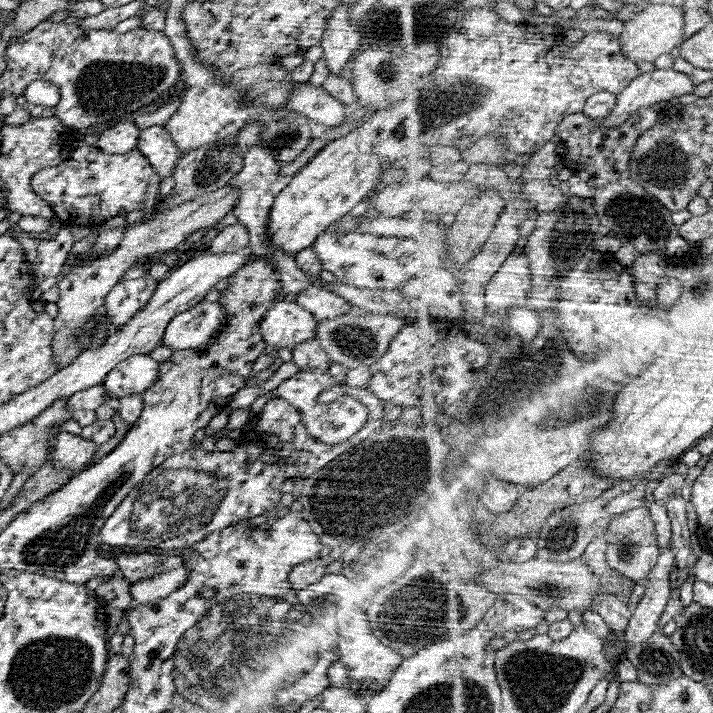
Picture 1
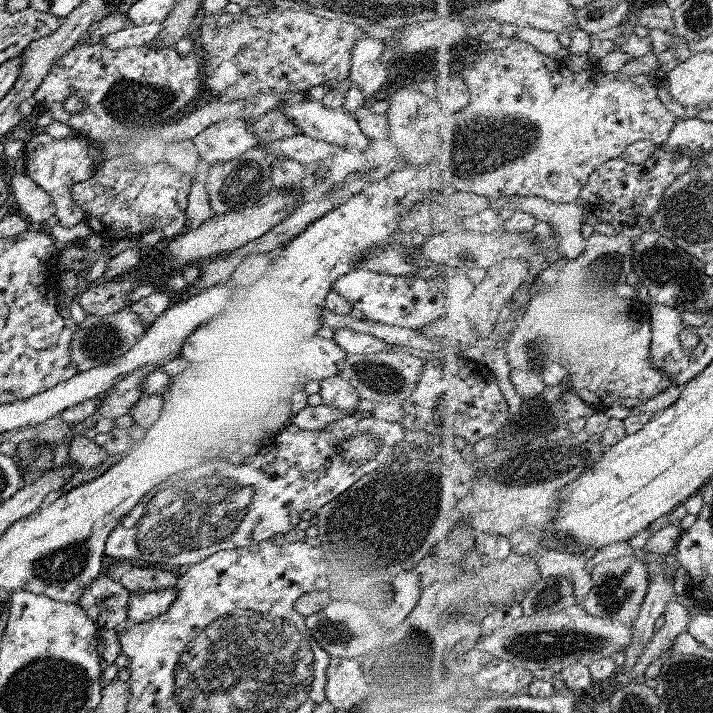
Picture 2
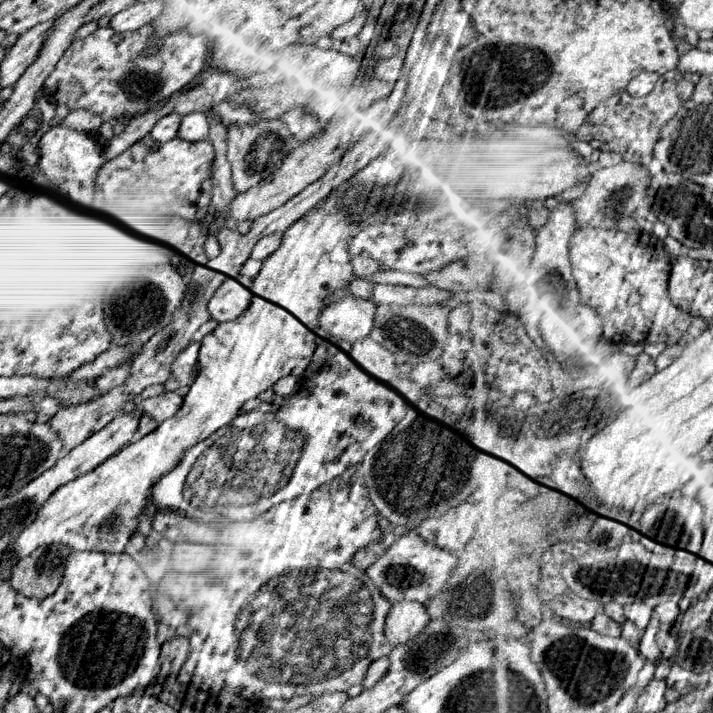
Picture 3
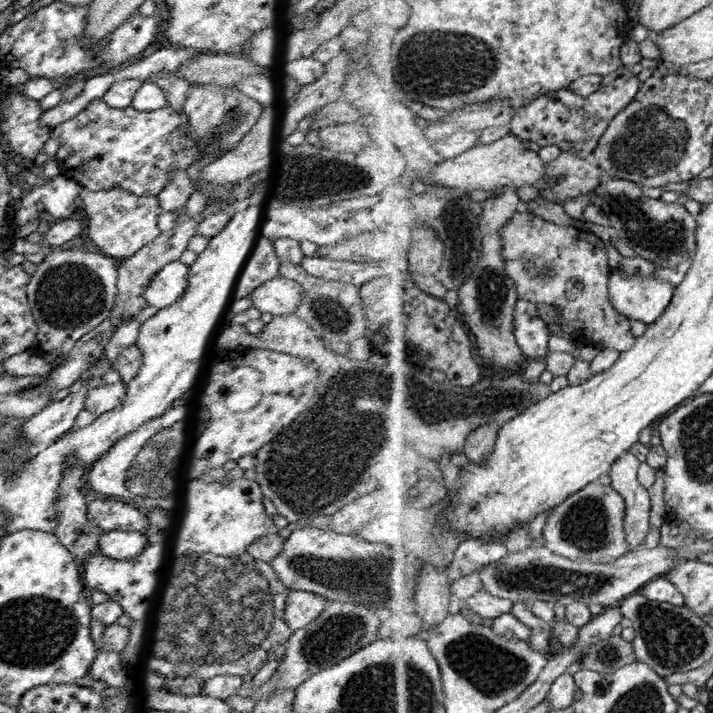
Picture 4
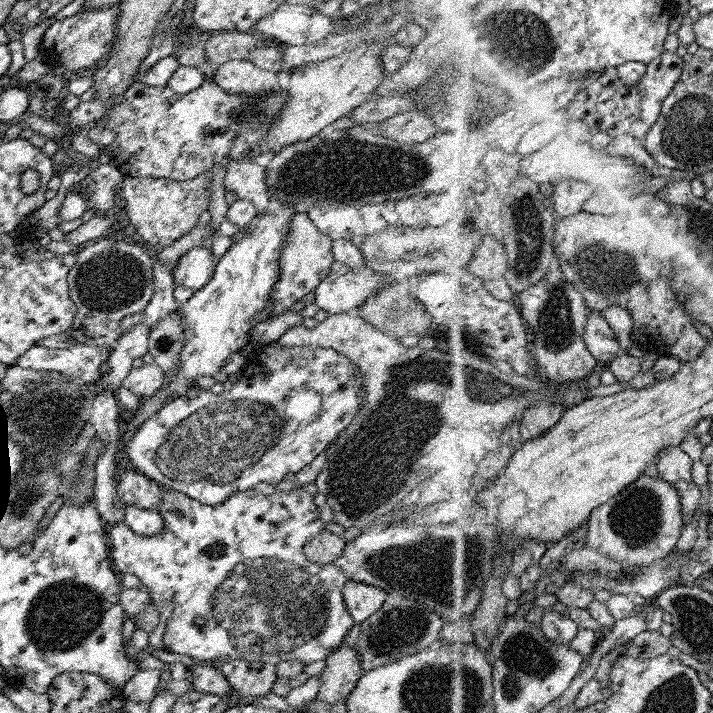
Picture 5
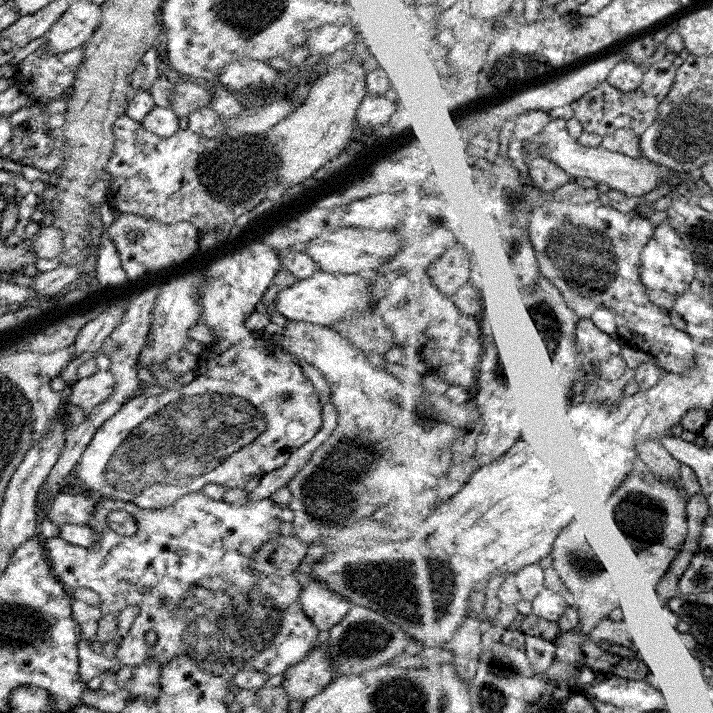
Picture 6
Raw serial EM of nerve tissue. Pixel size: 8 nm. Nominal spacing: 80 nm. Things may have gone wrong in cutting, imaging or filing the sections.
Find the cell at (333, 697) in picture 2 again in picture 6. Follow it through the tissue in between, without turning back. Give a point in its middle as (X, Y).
(324, 607)

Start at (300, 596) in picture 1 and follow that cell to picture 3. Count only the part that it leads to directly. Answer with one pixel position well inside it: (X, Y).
(413, 570)

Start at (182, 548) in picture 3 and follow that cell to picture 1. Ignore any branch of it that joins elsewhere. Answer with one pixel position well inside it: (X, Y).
(143, 591)

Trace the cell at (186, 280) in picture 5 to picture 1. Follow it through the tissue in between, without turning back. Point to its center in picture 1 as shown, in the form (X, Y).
(191, 329)

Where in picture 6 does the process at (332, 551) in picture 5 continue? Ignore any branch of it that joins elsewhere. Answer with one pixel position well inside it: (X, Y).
(279, 556)

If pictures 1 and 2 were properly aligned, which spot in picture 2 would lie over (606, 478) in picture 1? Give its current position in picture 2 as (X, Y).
(597, 531)

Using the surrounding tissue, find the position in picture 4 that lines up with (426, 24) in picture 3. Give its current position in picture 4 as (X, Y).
(360, 10)

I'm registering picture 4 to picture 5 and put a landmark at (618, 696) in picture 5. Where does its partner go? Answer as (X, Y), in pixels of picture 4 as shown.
(582, 705)

